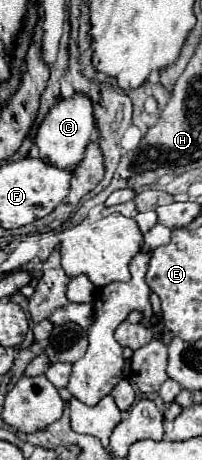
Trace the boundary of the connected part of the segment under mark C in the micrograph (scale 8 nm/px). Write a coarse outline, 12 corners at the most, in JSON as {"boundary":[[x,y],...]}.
{"boundary":[[89,96],[59,100],[39,124],[39,156],[75,168],[97,126]]}

